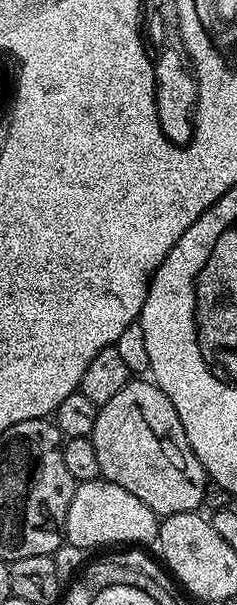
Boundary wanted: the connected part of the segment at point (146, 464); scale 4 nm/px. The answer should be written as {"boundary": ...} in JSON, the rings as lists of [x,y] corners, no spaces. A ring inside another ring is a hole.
{"boundary":[[[130,379],[111,402],[100,405],[91,439],[102,477],[135,494],[158,517],[196,512],[202,507],[207,483],[205,467],[195,458],[191,442],[187,442],[171,398],[152,379]]]}

